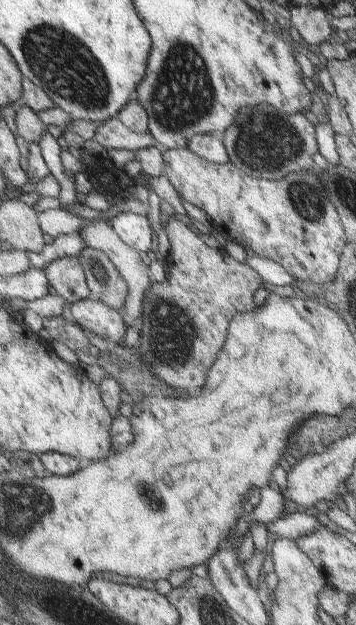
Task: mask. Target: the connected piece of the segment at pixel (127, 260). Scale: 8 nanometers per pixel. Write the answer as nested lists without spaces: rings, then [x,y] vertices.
[[[92,220],[89,224],[80,227],[78,233],[82,241],[84,241],[84,246],[92,249],[100,249],[106,252],[110,259],[114,262],[114,265],[120,270],[120,273],[127,279],[130,284],[130,299],[126,299],[126,307],[123,307],[122,319],[126,323],[126,328],[132,327],[136,322],[142,321],[142,305],[144,305],[144,297],[150,293],[150,289],[153,285],[153,279],[148,271],[148,267],[144,265],[142,257],[138,250],[134,249],[131,245],[128,245],[122,238],[121,235],[117,233],[113,225],[108,225],[104,220]]]

